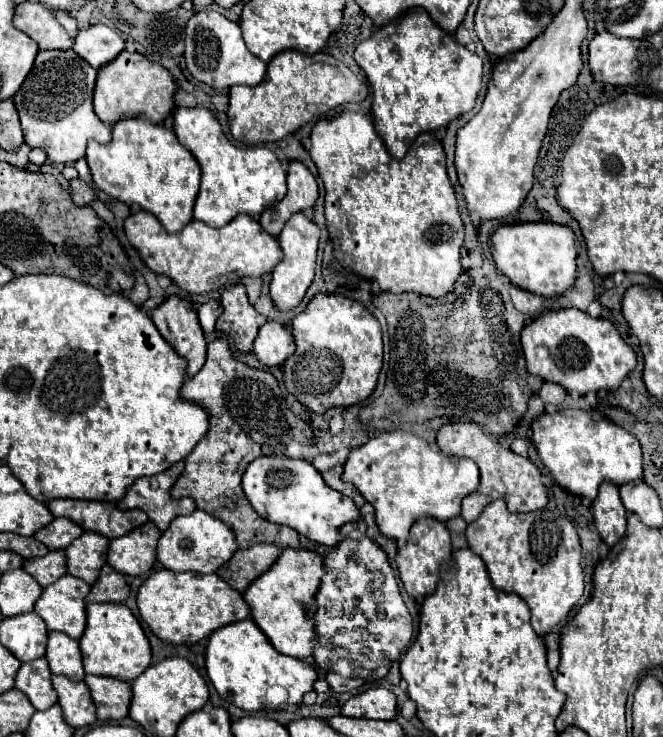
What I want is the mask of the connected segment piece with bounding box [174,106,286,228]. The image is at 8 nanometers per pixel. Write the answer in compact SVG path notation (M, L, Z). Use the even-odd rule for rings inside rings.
M176 108L174 132L178 142L194 154L202 168L202 184L194 204L194 220L220 228L238 214L260 218L264 210L286 196L286 172L282 170L278 156L266 146L234 146L224 136L216 116L208 108Z

